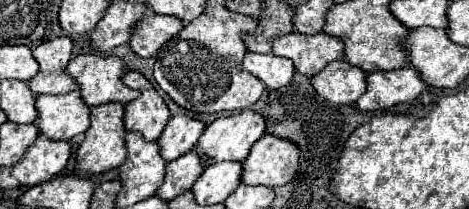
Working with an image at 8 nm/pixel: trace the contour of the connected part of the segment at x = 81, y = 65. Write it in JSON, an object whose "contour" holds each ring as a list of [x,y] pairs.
{"contour":[[[82,54],[72,58],[64,70],[78,82],[80,96],[86,106],[108,102],[126,104],[138,96],[138,92],[122,84],[122,72],[126,72],[122,58]]]}

